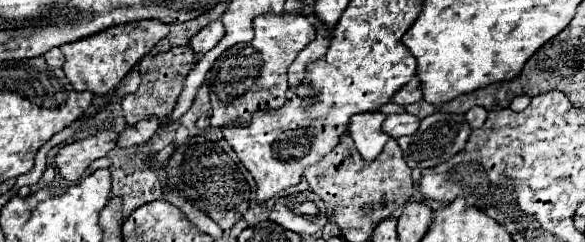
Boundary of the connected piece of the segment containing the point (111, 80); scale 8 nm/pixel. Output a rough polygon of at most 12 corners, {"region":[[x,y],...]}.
{"region":[[157,19],[63,45],[75,91],[107,95],[169,33]]}

